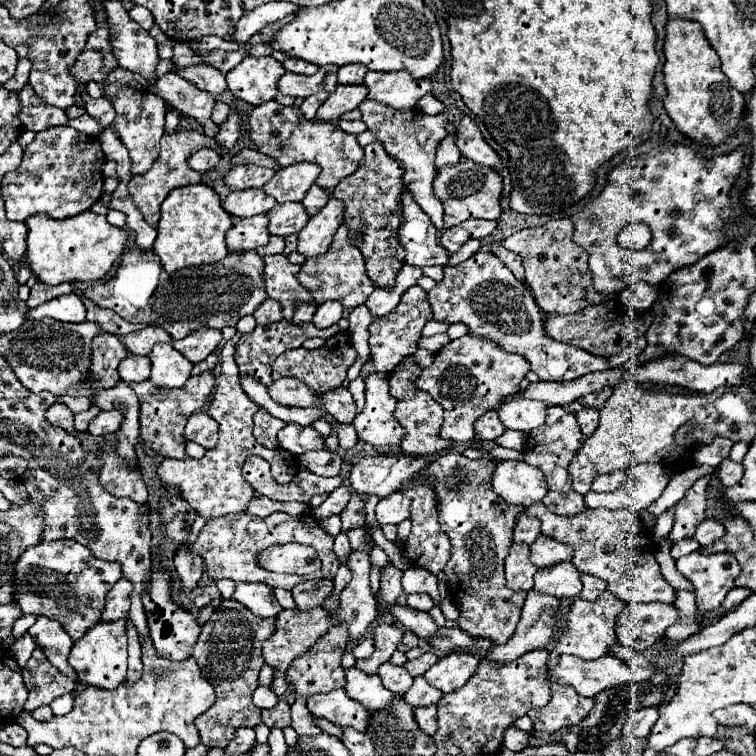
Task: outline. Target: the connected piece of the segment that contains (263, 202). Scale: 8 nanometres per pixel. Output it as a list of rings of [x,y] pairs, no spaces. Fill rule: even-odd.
[[[243,189],[243,191],[231,191],[223,203],[225,211],[229,211],[235,217],[253,217],[267,213],[273,209],[277,201],[269,197],[263,189]]]

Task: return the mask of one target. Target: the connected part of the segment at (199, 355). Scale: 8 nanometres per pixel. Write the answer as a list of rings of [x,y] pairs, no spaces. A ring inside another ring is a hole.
[[[203,327],[203,329],[197,329],[179,341],[173,341],[173,347],[181,355],[185,355],[191,363],[197,363],[197,361],[207,359],[207,355],[211,355],[217,349],[219,341],[221,341],[221,331],[211,329],[211,327]]]

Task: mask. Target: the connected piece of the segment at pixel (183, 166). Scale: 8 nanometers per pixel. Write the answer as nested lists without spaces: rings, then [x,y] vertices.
[[[175,131],[173,135],[163,135],[161,139],[161,155],[159,159],[153,163],[153,167],[145,173],[145,175],[133,175],[127,189],[129,189],[129,195],[133,199],[133,203],[137,205],[137,209],[143,213],[143,219],[151,225],[151,227],[157,227],[157,221],[159,221],[159,207],[163,203],[163,199],[171,193],[171,189],[175,187],[181,187],[185,185],[197,184],[201,182],[201,174],[192,169],[189,169],[187,165],[187,159],[203,149],[203,147],[211,147],[215,149],[217,153],[223,153],[221,151],[221,145],[215,143],[213,137],[207,137],[205,133],[199,133],[199,131]]]

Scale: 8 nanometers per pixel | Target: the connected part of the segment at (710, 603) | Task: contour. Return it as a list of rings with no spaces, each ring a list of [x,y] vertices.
[[[693,551],[689,555],[685,555],[676,560],[676,568],[687,577],[693,587],[695,587],[695,595],[697,595],[697,621],[703,625],[705,623],[705,613],[709,611],[717,611],[725,599],[725,595],[735,587],[737,575],[741,575],[741,567],[735,559],[733,553],[723,551],[723,553],[713,553],[713,555],[705,555],[701,551]]]

